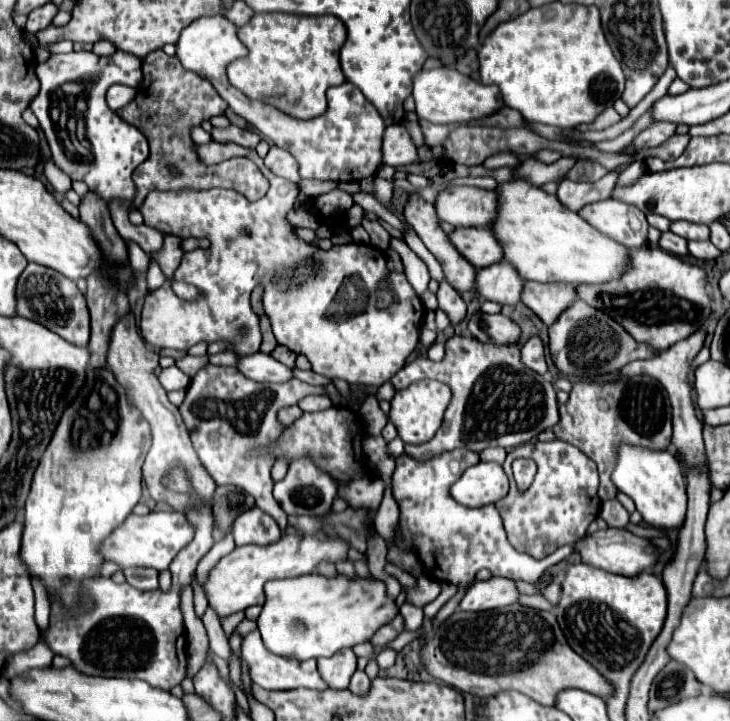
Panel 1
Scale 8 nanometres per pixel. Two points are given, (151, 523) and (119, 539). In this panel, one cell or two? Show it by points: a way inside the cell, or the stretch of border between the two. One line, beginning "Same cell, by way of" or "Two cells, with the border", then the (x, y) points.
Same cell, by way of (137, 532)

